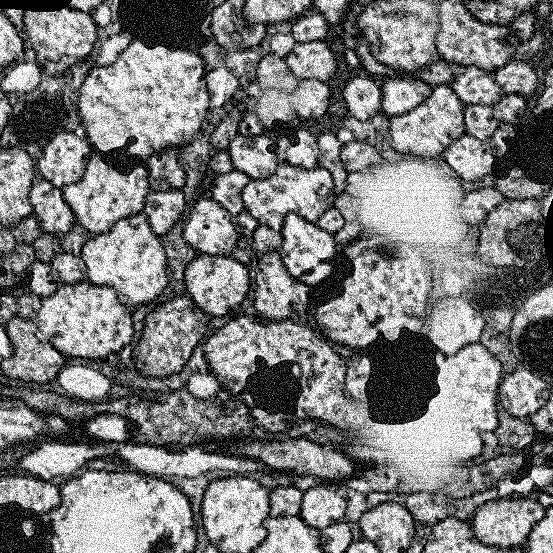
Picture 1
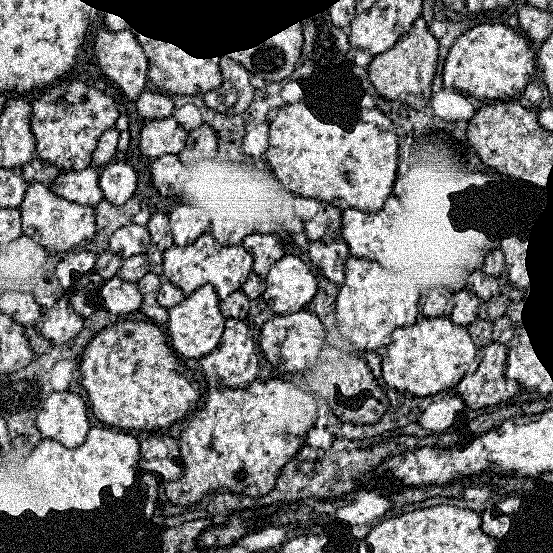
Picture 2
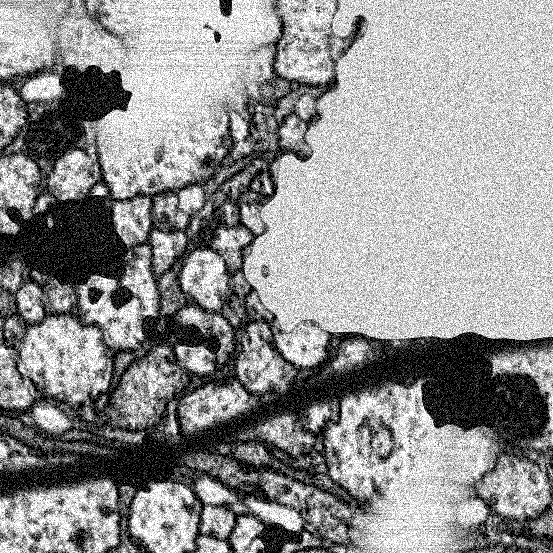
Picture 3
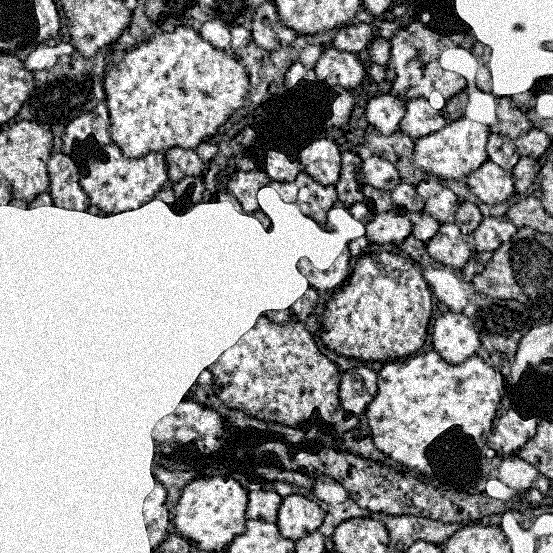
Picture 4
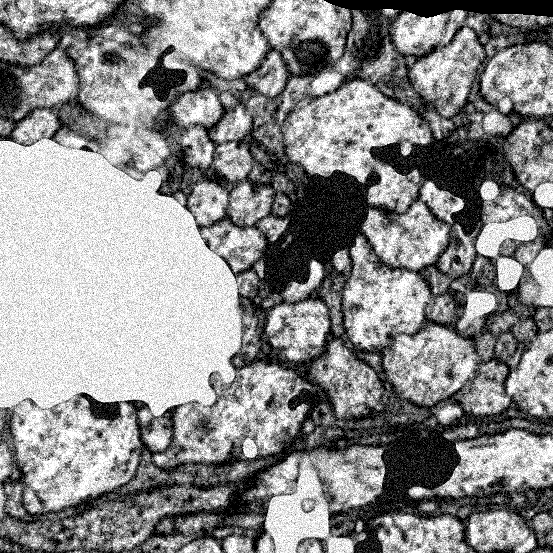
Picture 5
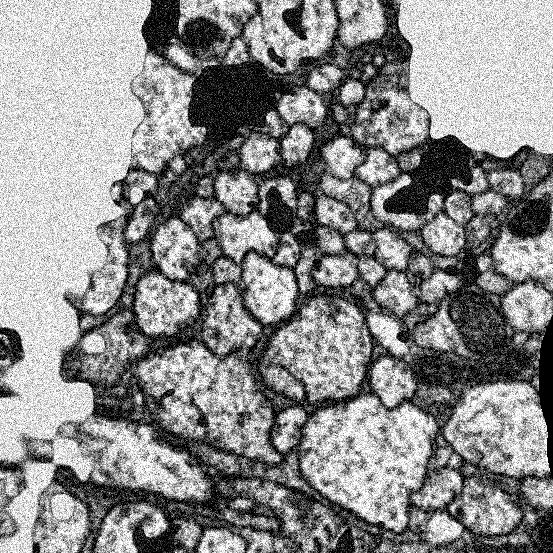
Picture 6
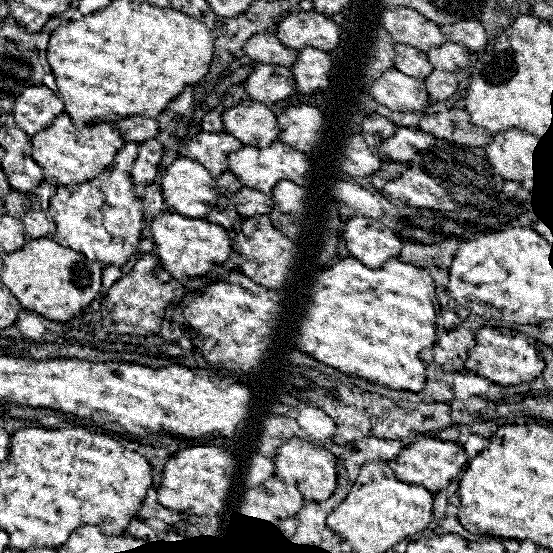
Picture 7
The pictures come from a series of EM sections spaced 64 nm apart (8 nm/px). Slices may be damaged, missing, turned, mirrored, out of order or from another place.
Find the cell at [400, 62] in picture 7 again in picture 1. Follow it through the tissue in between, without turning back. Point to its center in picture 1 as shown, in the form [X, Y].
[481, 121]

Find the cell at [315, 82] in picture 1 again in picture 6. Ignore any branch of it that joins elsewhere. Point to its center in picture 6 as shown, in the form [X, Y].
[296, 147]

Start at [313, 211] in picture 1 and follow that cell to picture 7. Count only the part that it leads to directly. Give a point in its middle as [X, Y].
[258, 167]

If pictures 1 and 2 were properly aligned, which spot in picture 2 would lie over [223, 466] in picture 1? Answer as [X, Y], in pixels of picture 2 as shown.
[314, 522]

